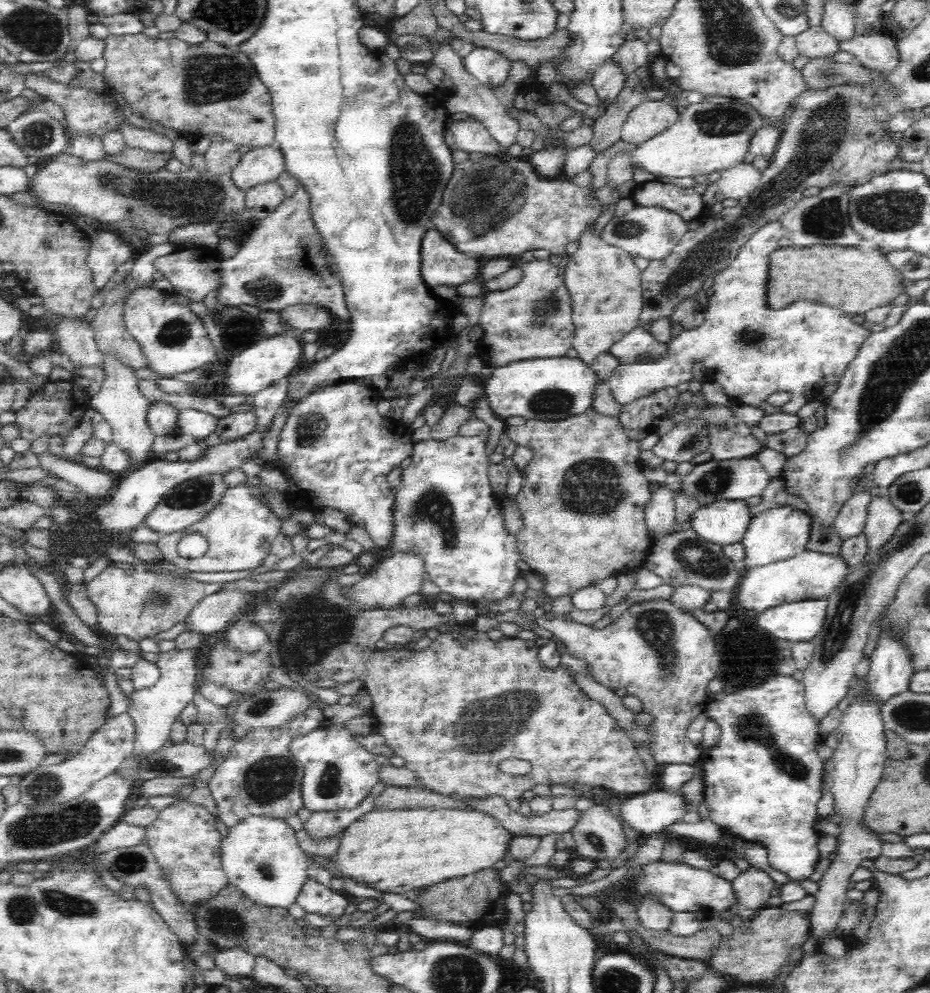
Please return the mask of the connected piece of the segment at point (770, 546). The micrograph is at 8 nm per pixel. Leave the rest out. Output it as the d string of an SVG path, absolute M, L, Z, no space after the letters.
M788 506L773 507L765 512L759 512L750 522L741 544L745 550L745 557L734 566L745 572L758 566L766 566L792 558L806 552L808 540L812 532L812 518L806 513Z

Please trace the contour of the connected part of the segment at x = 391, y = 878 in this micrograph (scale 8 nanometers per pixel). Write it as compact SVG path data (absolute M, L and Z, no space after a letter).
M386 807L363 814L343 832L335 864L342 874L358 884L365 884L380 892L404 894L422 886L432 886L456 876L468 876L478 870L490 869L503 860L513 835L493 816L480 811L412 807L390 810Z

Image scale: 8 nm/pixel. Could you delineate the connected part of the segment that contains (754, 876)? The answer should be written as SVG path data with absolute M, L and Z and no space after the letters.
M747 868L731 881L737 909L760 910L767 906L770 890L775 888L773 878L759 868Z

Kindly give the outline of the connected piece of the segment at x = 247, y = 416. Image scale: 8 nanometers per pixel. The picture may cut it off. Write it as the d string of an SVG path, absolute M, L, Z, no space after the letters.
M253 411L242 413L230 413L220 417L215 431L204 438L206 446L214 446L218 443L226 443L240 436L251 433L257 428L257 416Z

